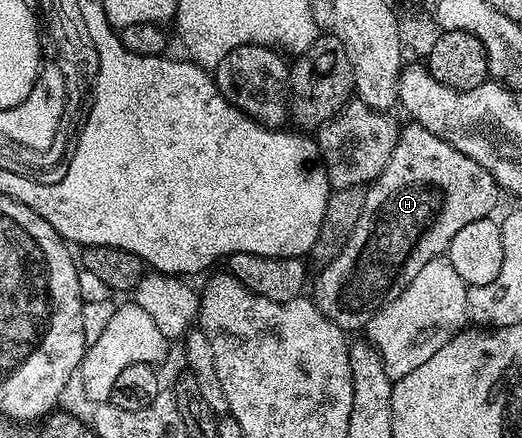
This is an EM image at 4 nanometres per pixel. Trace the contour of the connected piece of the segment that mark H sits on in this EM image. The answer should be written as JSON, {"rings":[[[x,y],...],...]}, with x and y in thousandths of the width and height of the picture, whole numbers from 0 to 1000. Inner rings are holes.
{"rings":[[[782,279],[782,285],[776,288],[774,283],[766,292],[761,338],[755,342],[745,374],[732,388],[728,402],[711,416],[701,441],[703,447],[699,452],[699,468],[693,470],[692,495],[686,498],[684,514],[678,516],[669,550],[663,553],[661,566],[630,605],[611,614],[609,628],[613,632],[605,639],[605,669],[602,669],[605,703],[617,708],[617,717],[625,717],[625,726],[632,726],[632,735],[640,735],[667,763],[674,763],[680,749],[695,751],[709,737],[713,724],[736,701],[745,678],[770,671],[770,662],[778,662],[778,653],[785,653],[785,644],[793,644],[793,632],[801,628],[801,616],[808,616],[808,607],[816,607],[816,598],[845,591],[856,578],[864,546],[870,543],[877,525],[904,507],[916,505],[916,500],[941,495],[948,486],[950,463],[956,461],[958,447],[962,447],[962,432],[950,420],[946,404],[920,379],[916,370],[908,370],[908,363],[893,361],[893,352],[885,352],[885,345],[872,340],[862,324],[833,311],[824,297],[810,292],[808,285]]]}

